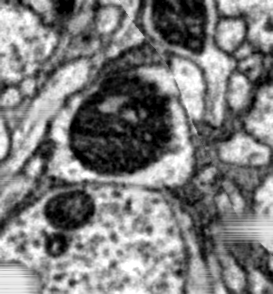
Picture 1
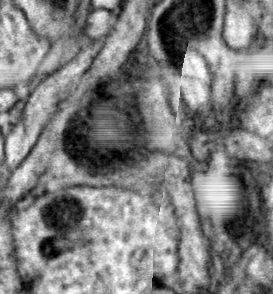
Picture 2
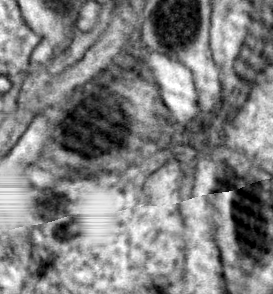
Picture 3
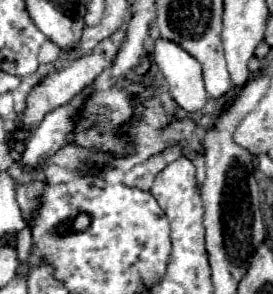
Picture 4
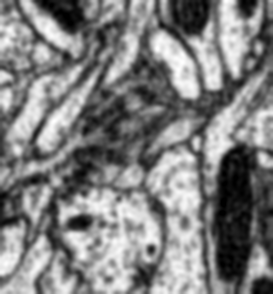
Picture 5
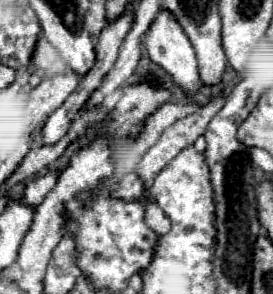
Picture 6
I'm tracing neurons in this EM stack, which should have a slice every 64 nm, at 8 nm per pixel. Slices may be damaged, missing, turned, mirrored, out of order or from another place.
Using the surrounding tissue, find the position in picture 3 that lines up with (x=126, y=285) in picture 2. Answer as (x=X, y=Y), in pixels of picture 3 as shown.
(x=134, y=267)

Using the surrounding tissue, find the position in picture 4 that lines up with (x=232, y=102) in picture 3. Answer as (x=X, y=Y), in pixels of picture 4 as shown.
(x=244, y=101)

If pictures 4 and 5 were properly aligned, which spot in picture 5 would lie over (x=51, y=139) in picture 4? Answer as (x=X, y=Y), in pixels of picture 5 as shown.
(x=52, y=137)

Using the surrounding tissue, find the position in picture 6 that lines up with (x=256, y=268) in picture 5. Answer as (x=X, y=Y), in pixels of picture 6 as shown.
(x=264, y=265)

